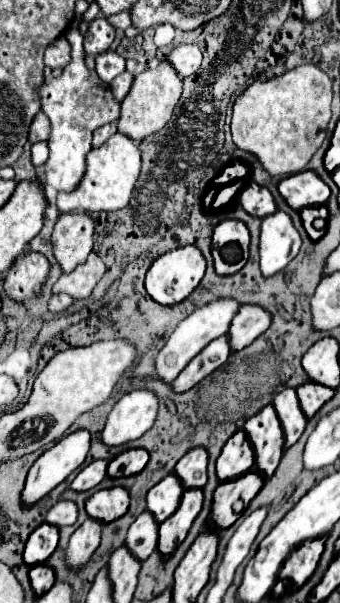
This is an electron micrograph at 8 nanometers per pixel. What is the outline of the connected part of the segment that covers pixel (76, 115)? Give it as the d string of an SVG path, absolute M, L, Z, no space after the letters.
M72 22L66 32L66 38L72 46L72 62L68 64L68 68L64 68L60 78L52 78L40 88L42 110L50 118L52 126L52 134L48 138L50 156L44 164L44 182L56 188L58 192L72 192L72 188L80 184L86 168L84 160L92 150L92 132L102 124L118 120L120 116L120 104L112 98L110 86L104 84L96 76L96 72L90 72L84 64L84 46L78 22Z

